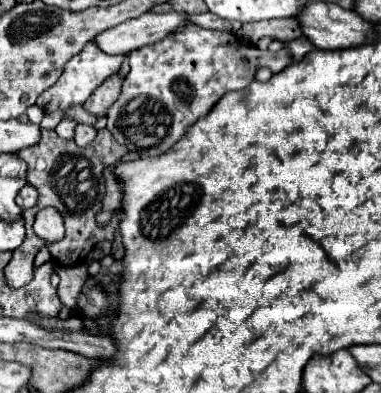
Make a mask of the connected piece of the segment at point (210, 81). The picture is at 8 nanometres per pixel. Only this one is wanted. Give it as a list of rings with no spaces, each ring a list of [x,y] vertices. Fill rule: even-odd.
[[[197,24],[185,26],[157,44],[131,52],[131,70],[123,82],[121,96],[107,112],[107,128],[131,152],[161,156],[185,136],[189,126],[207,116],[223,94],[247,88],[257,68],[271,66],[271,72],[279,72],[289,62],[285,48],[269,54],[269,50],[259,50],[257,46],[241,46],[231,32],[205,30]]]

